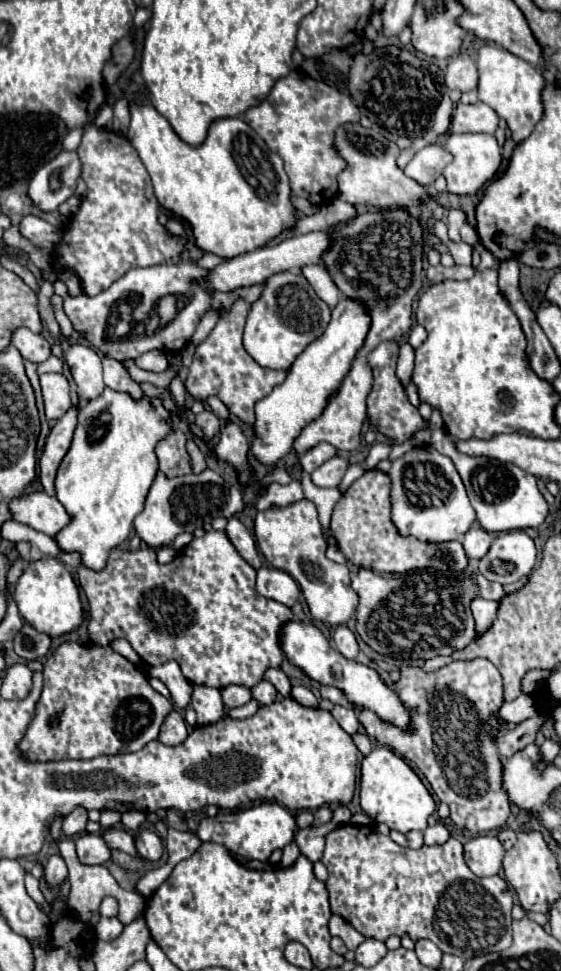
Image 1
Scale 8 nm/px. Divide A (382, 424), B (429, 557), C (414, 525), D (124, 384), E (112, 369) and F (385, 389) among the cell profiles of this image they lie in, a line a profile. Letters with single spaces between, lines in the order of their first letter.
A F
B
C
D E

